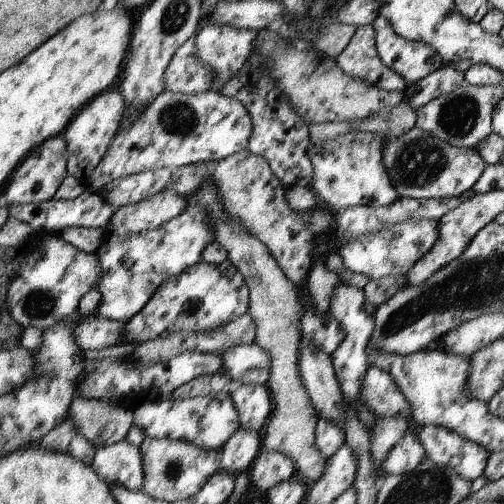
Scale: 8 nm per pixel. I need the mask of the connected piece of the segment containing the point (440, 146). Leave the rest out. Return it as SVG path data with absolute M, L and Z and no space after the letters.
M420 127L399 137L384 137L384 164L391 183L400 197L411 199L447 199L463 195L483 176L488 165L474 148L456 147Z

